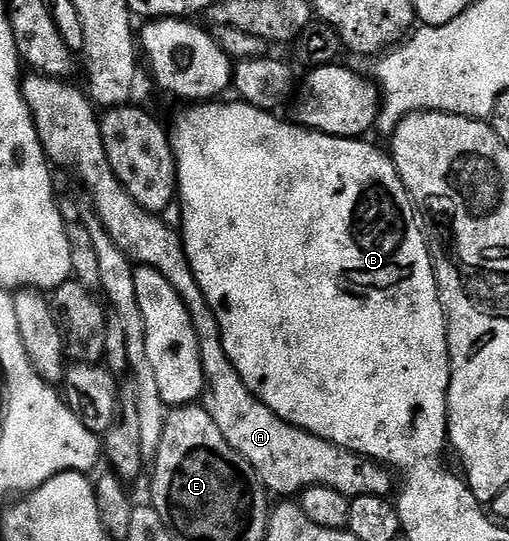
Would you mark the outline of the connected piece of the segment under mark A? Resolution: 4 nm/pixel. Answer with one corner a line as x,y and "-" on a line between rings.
35,73
23,80
24,100
32,114
44,154
57,168
70,167
80,178
81,185
92,198
91,210
102,221
106,233
110,233
110,241
126,253
128,260
133,265
153,267
162,273
162,277
174,285
174,293
182,297
198,337
206,406
210,417
214,417
214,425
218,425
222,437
226,437
226,445
230,445
230,449
234,449
234,453
241,455
254,469
265,491
273,496
280,495
276,497
296,497
308,487
338,489
338,493
351,500
363,495
391,496
394,475
389,468
287,423
261,399
248,392
242,377
238,377
238,369
234,369
230,357
226,357
218,317
214,317
214,309
210,309
206,293
202,293
202,285
198,285
198,277
194,277
194,269
190,269
181,232
165,223
159,214
139,207
134,197
122,189
118,177
114,177
114,169
110,169
100,132
100,119
95,115
97,112
91,98
81,88
80,92
70,86

